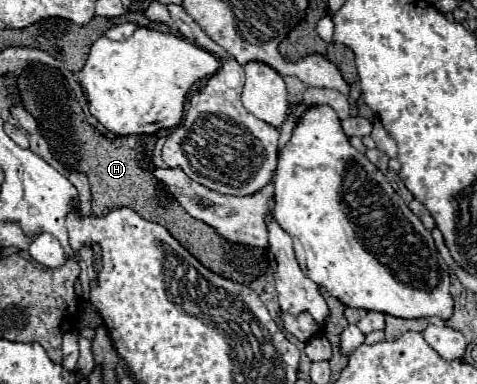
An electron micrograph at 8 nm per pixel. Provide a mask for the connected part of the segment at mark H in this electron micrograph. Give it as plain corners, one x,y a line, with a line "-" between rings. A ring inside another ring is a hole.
29,64
27,68
23,68
23,72
19,74
17,78
17,94
19,94
19,100
21,104
25,106
25,110
37,120
39,124
39,132
45,136
45,140
49,142
49,148
53,152
53,156
69,170
77,170
77,172
83,172
87,174
89,178
89,184
91,184
91,194
93,194
93,214
95,216
103,216
107,214
109,210
113,208
121,208
121,206
127,206
127,208
133,208
141,218
145,220
151,220
151,222
157,222
161,226
165,226
175,240
179,240
181,246
185,246
203,266
207,266
211,272
219,274
219,276
225,276
233,282
249,282
249,280
255,280
257,276
265,274
267,270
267,256
265,256
265,250
261,248
251,248
251,246
243,246
243,244
233,244
229,240
225,240
215,228
207,226
205,222
201,220
195,220
193,216
189,216
183,206
175,200
173,194
169,194
167,186
155,178
153,170
155,170
155,164
151,160
153,156
153,148
155,148
155,142
157,142
157,136
155,134
131,134
131,136
117,136
117,140
109,140
107,136
103,136
99,130
95,130
87,120
85,120
85,114
73,94
73,90
67,86
67,80
63,78
63,74
57,70
57,68
51,68
47,64

